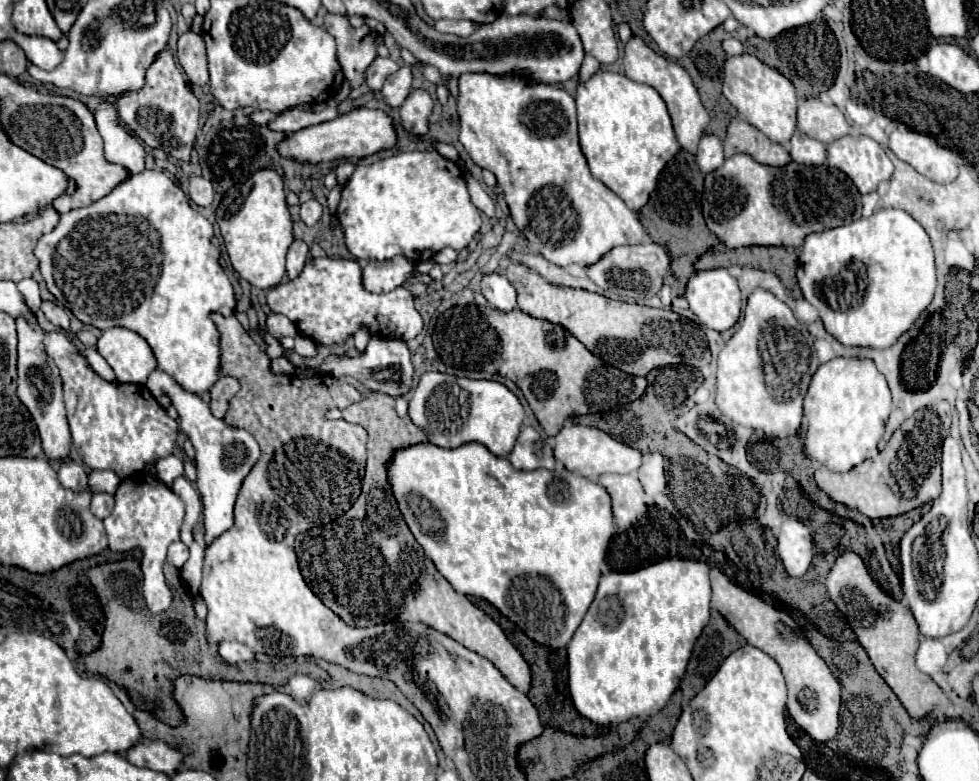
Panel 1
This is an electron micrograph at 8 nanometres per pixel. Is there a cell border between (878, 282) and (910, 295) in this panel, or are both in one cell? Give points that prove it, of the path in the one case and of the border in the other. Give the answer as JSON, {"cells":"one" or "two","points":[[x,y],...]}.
{"cells":"one","points":[[894,288]]}

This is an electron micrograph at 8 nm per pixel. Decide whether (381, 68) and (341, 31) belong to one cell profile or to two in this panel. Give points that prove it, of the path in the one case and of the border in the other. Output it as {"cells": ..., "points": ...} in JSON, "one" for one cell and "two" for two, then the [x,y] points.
{"cells":"two","points":[[365,81],[366,69],[370,67],[370,65],[374,62],[374,59],[376,59],[377,56]]}

